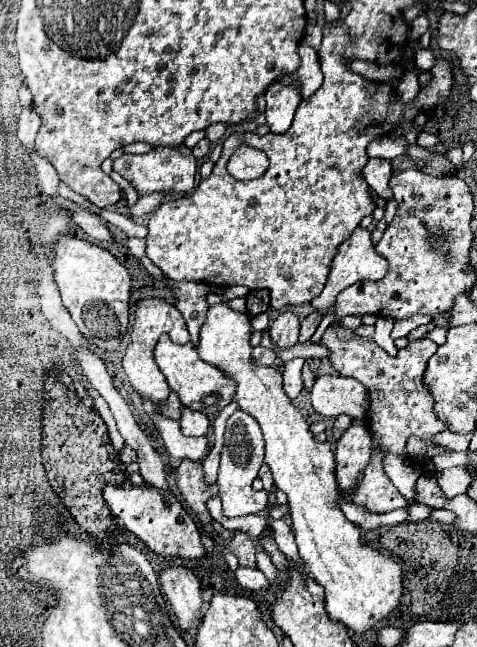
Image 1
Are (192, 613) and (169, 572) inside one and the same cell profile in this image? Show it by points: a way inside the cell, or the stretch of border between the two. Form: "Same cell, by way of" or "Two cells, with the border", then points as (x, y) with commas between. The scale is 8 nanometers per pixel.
Same cell, by way of (169, 591)

